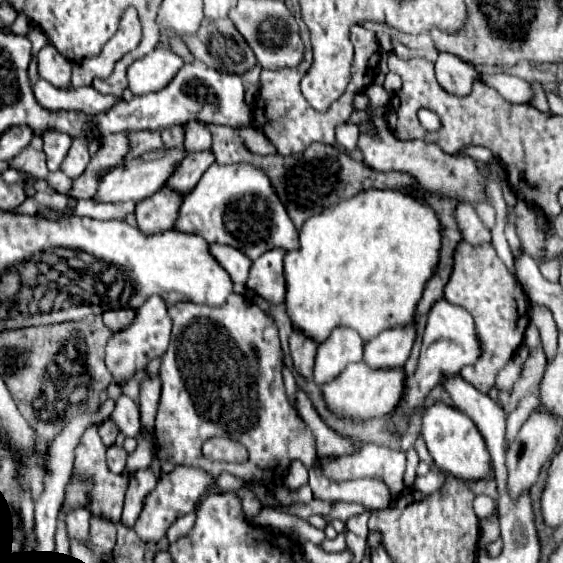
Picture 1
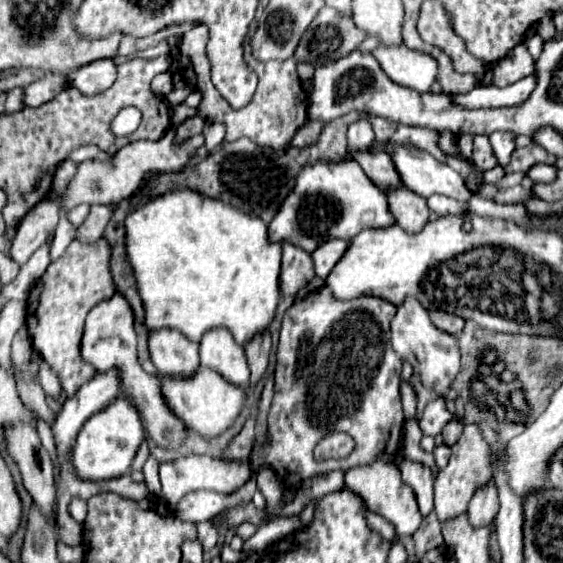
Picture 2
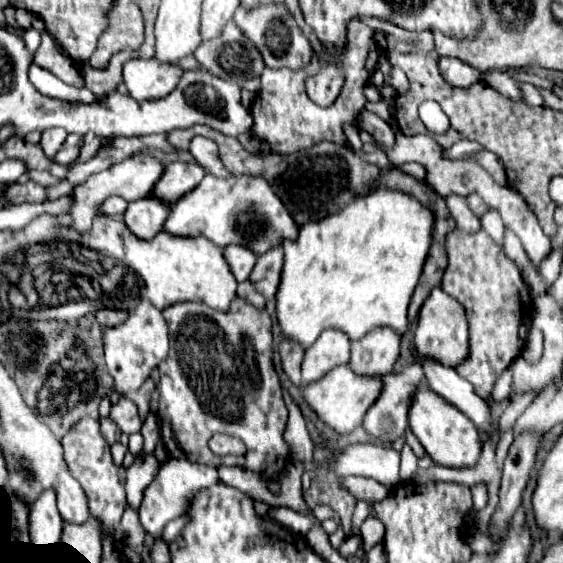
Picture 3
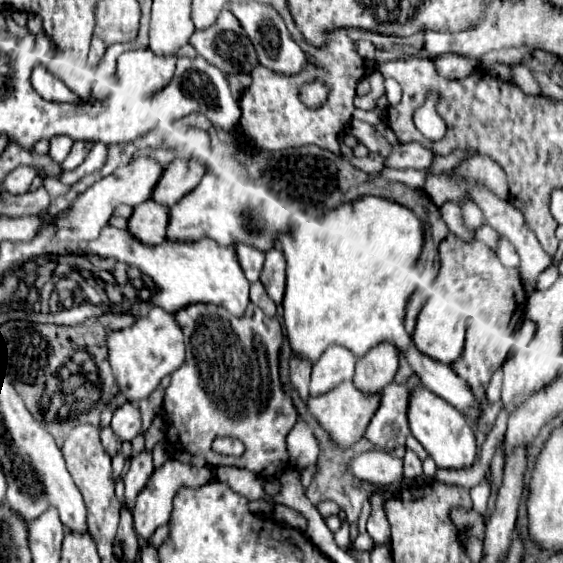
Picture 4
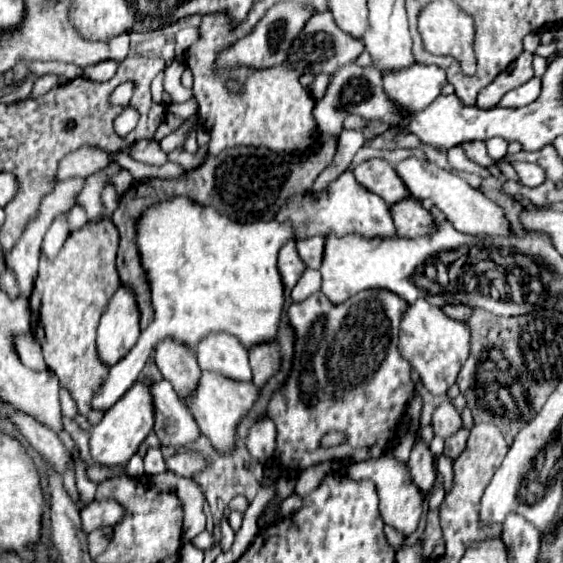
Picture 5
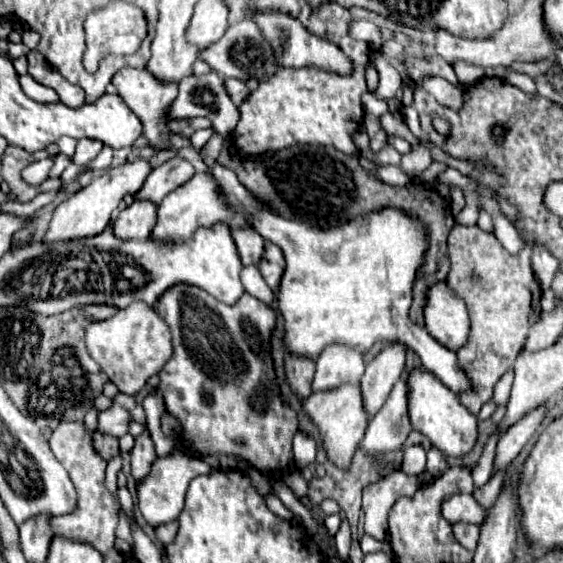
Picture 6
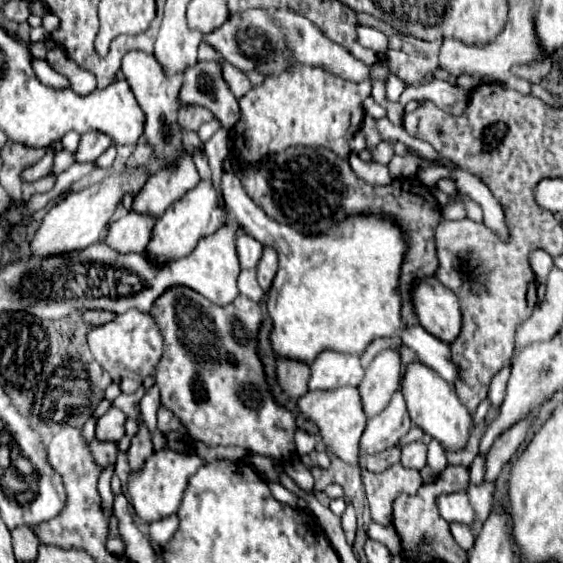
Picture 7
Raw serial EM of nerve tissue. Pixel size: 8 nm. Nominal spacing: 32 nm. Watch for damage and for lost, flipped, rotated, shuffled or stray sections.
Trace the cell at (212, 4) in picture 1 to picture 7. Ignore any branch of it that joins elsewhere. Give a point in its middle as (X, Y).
(207, 10)

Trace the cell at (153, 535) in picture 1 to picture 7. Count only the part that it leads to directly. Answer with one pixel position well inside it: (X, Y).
(157, 491)

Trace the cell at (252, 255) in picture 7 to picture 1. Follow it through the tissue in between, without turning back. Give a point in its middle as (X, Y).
(237, 264)

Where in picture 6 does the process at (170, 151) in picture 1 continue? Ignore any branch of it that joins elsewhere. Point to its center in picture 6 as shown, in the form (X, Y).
(89, 212)

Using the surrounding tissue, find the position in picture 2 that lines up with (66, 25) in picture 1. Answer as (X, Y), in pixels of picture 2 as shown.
(502, 27)

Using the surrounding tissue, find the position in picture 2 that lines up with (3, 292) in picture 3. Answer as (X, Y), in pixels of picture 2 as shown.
(557, 304)

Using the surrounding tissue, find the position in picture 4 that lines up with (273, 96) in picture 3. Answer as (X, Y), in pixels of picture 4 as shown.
(262, 93)

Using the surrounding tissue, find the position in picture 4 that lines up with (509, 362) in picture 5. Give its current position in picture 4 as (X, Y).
(62, 367)

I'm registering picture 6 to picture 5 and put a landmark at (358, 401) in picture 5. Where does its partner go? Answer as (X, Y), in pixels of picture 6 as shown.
(217, 405)

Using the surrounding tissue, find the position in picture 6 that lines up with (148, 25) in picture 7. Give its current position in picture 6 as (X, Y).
(139, 44)

